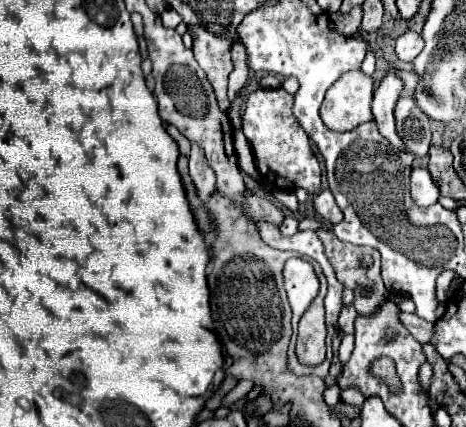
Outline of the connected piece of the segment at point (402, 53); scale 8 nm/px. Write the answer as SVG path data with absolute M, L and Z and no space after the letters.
M409 29L409 31L405 31L405 33L397 39L395 53L397 53L397 57L399 57L401 61L411 63L421 51L423 51L423 37L421 37L417 31Z

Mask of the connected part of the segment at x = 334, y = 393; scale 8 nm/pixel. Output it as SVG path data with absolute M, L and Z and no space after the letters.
M337 385L327 387L325 393L323 393L323 399L325 399L325 403L327 403L329 407L335 407L335 405L341 401L341 389L339 389Z

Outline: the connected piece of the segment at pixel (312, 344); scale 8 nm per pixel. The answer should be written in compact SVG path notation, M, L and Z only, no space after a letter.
M312 262L320 282L317 299L305 311L299 323L299 339L297 339L297 355L305 365L319 365L325 359L325 307L324 299L327 293L327 279L318 263Z

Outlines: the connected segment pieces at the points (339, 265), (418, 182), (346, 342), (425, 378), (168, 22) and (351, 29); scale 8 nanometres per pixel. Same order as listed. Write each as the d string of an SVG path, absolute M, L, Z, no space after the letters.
M317 231L319 239L323 241L325 245L325 255L327 259L331 261L335 273L337 273L337 279L355 291L355 301L353 301L353 307L357 309L359 315L373 315L377 313L377 305L385 303L387 301L387 291L383 287L383 281L381 281L381 269L379 269L379 253L373 249L373 247L355 247L355 245L349 245L349 243L343 243L335 237L333 231Z
M415 167L411 171L411 195L419 207L429 207L439 201L439 187L425 167Z
M345 335L343 341L341 341L341 347L339 347L339 359L341 359L341 365L345 365L351 357L351 351L353 351L353 335Z
M425 362L419 370L419 382L427 394L429 393L432 374L433 370L431 365L428 362Z
M171 8L162 12L160 17L163 25L168 28L176 28L182 22L182 17Z
M357 5L349 15L341 15L341 17L331 17L331 23L333 23L333 29L341 35L353 35L355 31L359 31L359 25L361 25L361 17L363 17L363 9L361 5Z

